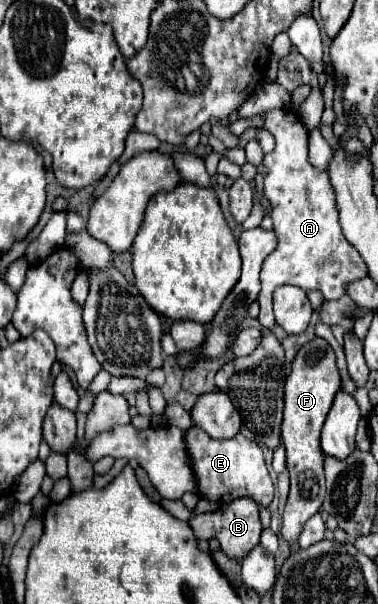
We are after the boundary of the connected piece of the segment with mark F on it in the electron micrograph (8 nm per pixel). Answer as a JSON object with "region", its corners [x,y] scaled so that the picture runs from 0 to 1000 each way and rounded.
{"region":[[[828,560],[796,573],[770,603],[770,619],[754,629],[754,675],[743,728],[759,745],[759,778],[770,788],[770,815],[749,848],[743,887],[770,907],[791,907],[786,894],[807,864],[844,848],[860,825],[860,788],[854,788],[854,745],[849,745],[849,709],[870,685],[881,656],[902,642],[897,613],[886,606],[886,586],[854,560]]]}

